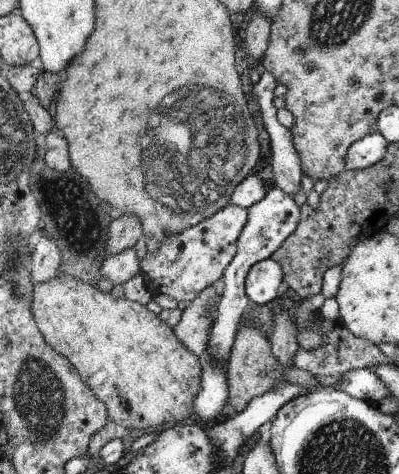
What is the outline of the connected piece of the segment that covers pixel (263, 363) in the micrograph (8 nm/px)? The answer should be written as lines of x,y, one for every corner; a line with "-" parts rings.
244,321
240,322
238,332
234,338
234,344
227,359
228,387
230,404
237,413
246,409
256,396
266,394
279,382
287,381
296,386
320,386
316,378
310,372
291,366
282,366
280,360
272,353
271,342
266,332
258,326
247,326

